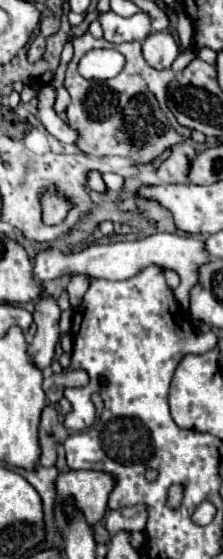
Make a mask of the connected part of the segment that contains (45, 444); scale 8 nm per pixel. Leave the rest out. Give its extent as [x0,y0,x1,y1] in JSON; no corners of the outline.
[39,405,71,467]

